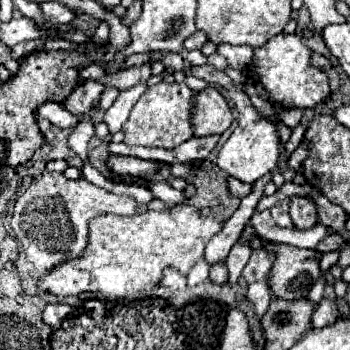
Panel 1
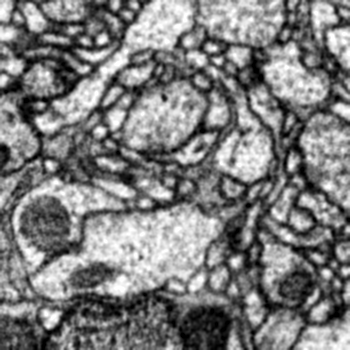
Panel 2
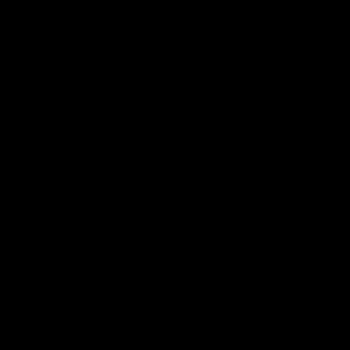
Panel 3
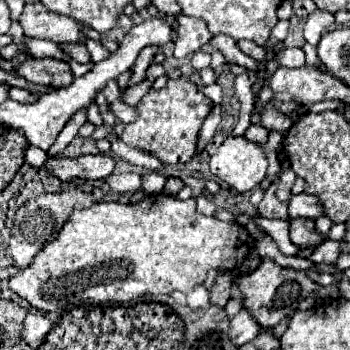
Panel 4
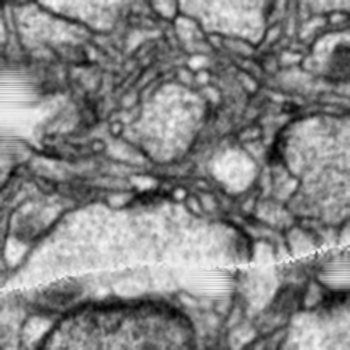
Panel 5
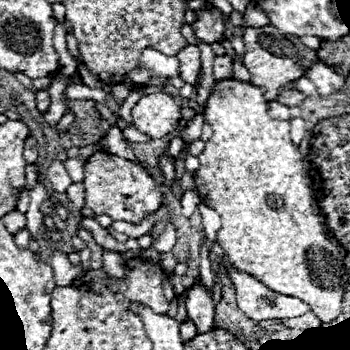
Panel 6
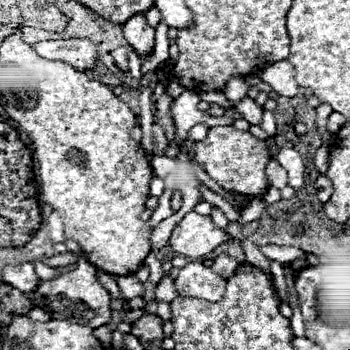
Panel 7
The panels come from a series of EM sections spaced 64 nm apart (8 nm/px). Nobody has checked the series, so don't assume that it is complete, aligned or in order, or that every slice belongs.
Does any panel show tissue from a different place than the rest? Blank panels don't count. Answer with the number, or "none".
none

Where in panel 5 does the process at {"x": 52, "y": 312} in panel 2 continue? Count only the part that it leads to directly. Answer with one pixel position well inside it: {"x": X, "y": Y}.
{"x": 36, "y": 328}

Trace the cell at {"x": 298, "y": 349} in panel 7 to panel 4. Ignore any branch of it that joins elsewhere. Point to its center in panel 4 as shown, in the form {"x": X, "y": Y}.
{"x": 307, "y": 85}

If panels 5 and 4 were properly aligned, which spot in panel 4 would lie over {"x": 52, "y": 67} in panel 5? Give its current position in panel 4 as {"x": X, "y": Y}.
{"x": 57, "y": 66}

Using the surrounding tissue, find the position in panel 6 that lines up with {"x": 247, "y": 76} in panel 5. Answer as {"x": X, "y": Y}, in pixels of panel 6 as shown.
{"x": 58, "y": 127}

